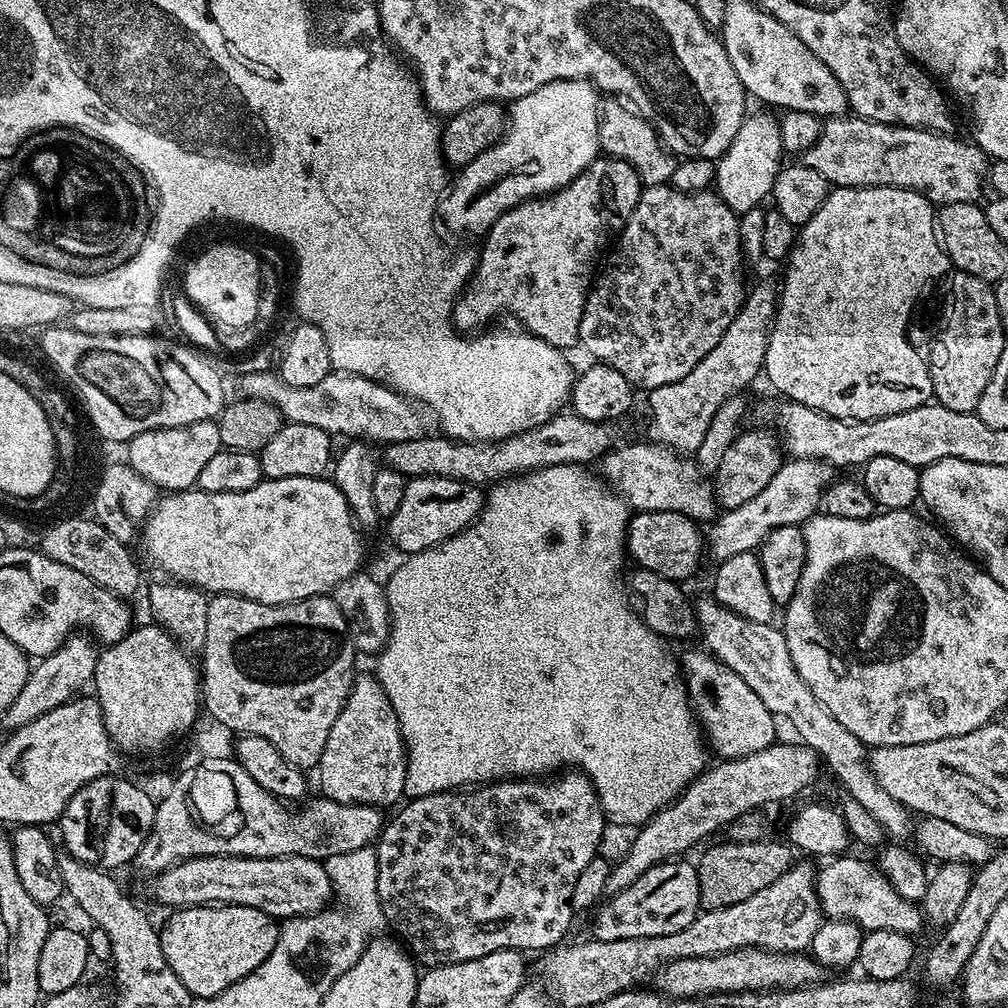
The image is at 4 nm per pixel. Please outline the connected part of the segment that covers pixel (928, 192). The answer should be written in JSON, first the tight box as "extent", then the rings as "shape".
{"extent":[802,114,990,206],"shape":[[[855,114],[830,116],[823,121],[818,142],[808,152],[803,153],[802,162],[806,166],[818,170],[818,174],[826,177],[829,185],[832,186],[842,188],[905,188],[906,190],[914,190],[918,194],[922,194],[928,199],[929,204],[933,206],[957,204],[958,202],[971,204],[981,199],[979,196],[983,194],[984,188],[986,192],[986,177],[990,172],[990,160],[989,157],[985,156],[980,147],[977,147],[975,143],[969,142],[967,139],[965,140],[955,140],[952,134],[930,132],[926,128],[902,128],[894,124],[879,124],[876,120],[865,120],[863,116],[857,116]]]}

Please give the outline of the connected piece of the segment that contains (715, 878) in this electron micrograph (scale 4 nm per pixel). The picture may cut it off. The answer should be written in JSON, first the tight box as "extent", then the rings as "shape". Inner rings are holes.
{"extent":[696,841,794,909],"shape":[[[766,841],[727,842],[712,848],[696,864],[701,909],[734,906],[770,886],[794,862],[793,849],[787,843],[766,844]]]}

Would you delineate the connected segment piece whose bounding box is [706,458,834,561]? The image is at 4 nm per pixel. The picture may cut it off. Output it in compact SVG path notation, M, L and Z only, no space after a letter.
M789 459L778 474L766 482L766 490L754 494L750 502L742 502L742 506L719 513L718 519L711 525L713 528L706 532L706 544L711 555L713 552L717 561L734 558L734 554L759 549L764 539L777 528L800 526L811 520L821 511L822 501L834 480L832 471L833 465L821 459Z

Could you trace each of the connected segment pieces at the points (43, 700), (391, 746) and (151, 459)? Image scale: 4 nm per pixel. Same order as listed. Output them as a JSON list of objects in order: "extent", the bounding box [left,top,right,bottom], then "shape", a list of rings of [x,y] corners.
[{"extent":[2,638,98,732],"shape":[[[77,638],[67,641],[59,651],[49,656],[43,657],[39,661],[40,664],[31,669],[28,675],[26,686],[22,688],[18,694],[18,698],[14,698],[14,702],[2,713],[6,731],[12,732],[22,726],[26,726],[30,722],[34,722],[38,718],[42,718],[42,714],[46,714],[50,710],[54,710],[58,706],[68,703],[77,695],[76,692],[84,683],[91,681],[96,675],[96,662],[98,654],[96,650],[92,650],[91,646]]]},{"extent":[319,675,406,810],"shape":[[[359,675],[355,679],[322,750],[319,772],[320,788],[333,804],[358,804],[385,810],[391,804],[401,803],[406,778],[404,742],[400,724],[375,675]]]},{"extent":[126,420,220,493],"shape":[[[203,420],[186,426],[146,430],[127,441],[126,462],[138,473],[140,479],[148,481],[157,489],[169,493],[183,492],[196,484],[198,474],[206,467],[206,462],[220,452],[220,426],[216,420]]]}]

